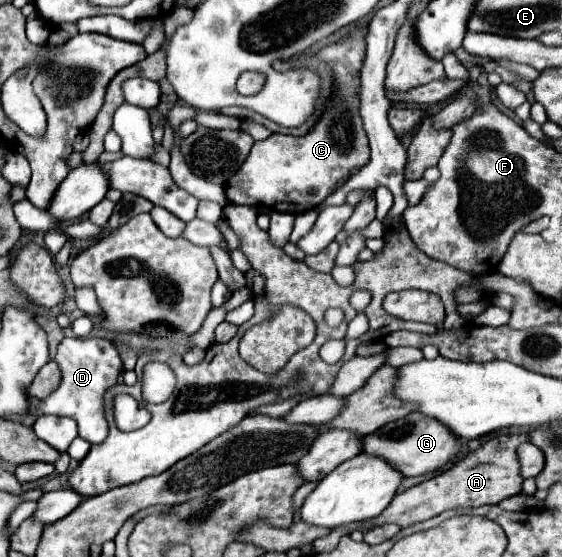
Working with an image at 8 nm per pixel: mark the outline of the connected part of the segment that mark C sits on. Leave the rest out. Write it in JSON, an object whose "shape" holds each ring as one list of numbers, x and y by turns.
{"shape":[[362,32,346,38,342,44,332,44,318,52,318,56,336,72,338,96,334,96,320,122,306,136,292,138,272,134,270,138,256,142,246,162,226,184,228,202,260,202,258,206,298,216,298,212,306,212,324,202,338,184,344,184,350,178,354,168,366,166,366,160,370,160,370,148,358,114,358,72,362,68,364,54,366,40]]}

